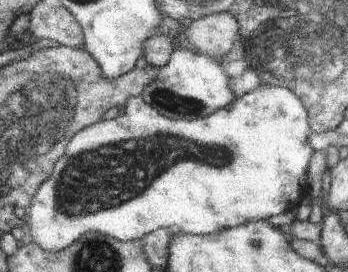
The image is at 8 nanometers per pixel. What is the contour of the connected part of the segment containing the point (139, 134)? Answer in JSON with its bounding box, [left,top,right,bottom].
[26,81,314,252]

